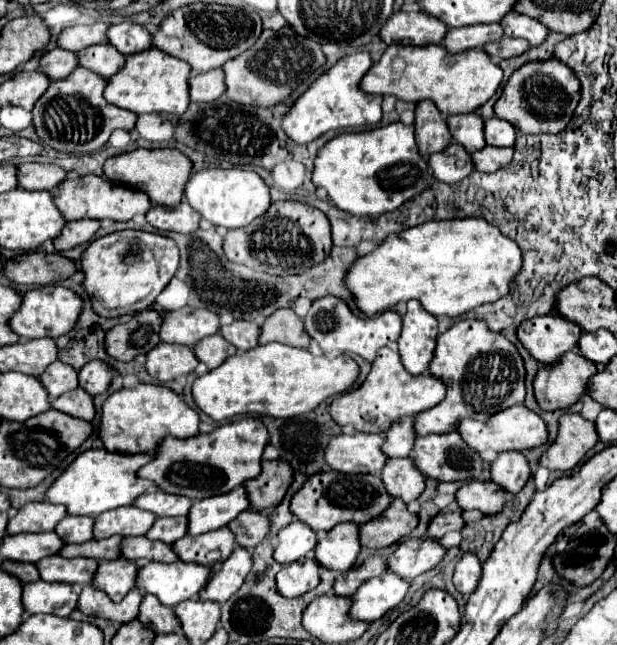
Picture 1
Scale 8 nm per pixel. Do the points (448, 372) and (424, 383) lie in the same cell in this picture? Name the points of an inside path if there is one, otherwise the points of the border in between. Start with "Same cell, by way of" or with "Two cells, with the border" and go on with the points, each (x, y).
Two cells, with the border (414, 417), (418, 416), (421, 412), (434, 408), (439, 402), (444, 400), (446, 394), (445, 384), (436, 376), (429, 374)

